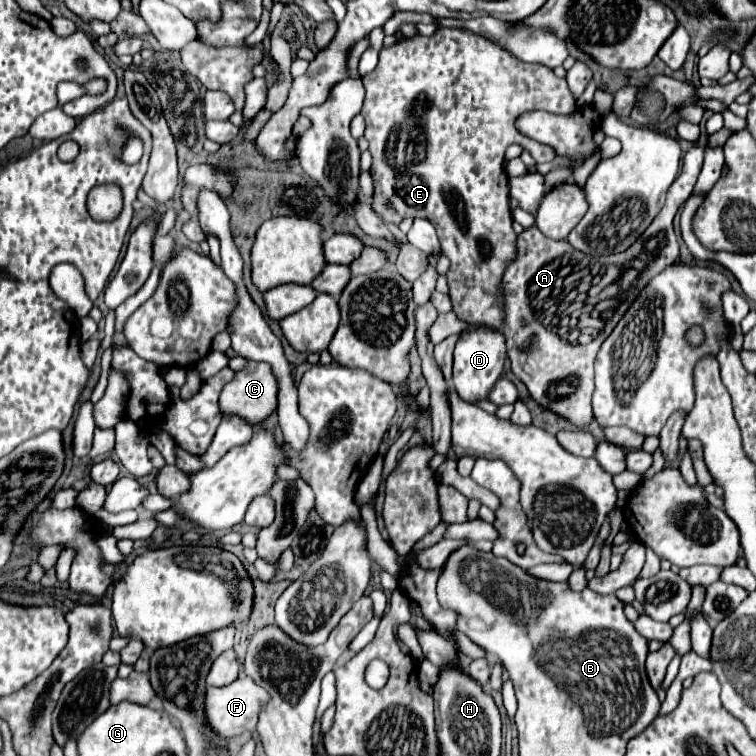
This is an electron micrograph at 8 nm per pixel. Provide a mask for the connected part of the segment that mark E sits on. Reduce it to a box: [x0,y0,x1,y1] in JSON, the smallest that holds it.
[347,29,575,331]

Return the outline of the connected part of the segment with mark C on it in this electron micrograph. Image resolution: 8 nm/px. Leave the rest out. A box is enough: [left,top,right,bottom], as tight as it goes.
[219,359,279,425]

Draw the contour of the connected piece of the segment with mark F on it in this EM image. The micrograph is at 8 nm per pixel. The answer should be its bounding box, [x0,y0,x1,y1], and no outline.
[205,673,271,737]

